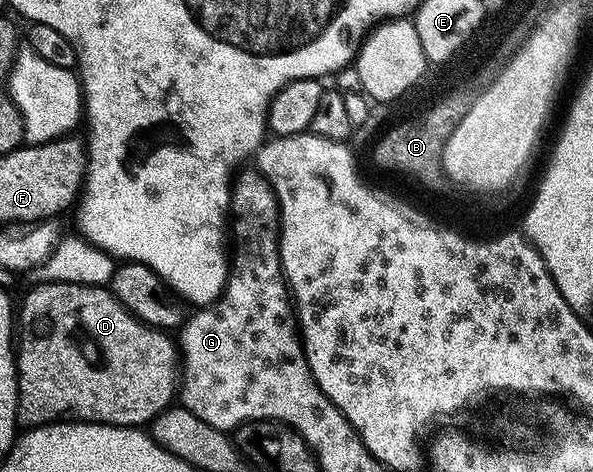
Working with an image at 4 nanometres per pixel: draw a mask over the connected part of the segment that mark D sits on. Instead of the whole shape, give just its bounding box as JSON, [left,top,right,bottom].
[16,282,180,428]

